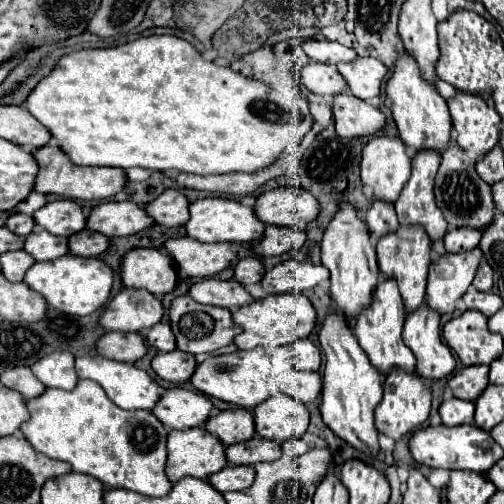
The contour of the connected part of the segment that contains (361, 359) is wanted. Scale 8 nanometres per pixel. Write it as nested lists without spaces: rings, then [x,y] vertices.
[[[334,312],[326,316],[324,326],[318,334],[322,350],[326,352],[326,368],[324,368],[324,388],[322,388],[322,420],[326,426],[346,444],[356,448],[358,452],[378,458],[378,430],[374,426],[374,410],[382,400],[382,376],[368,366],[366,354],[360,350],[352,326],[344,320],[342,314]]]

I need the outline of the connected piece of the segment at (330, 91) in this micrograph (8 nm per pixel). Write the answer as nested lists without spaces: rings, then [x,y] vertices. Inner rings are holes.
[[[310,62],[308,66],[304,66],[300,72],[302,76],[302,84],[318,94],[318,96],[336,96],[336,94],[342,94],[348,90],[348,84],[346,80],[340,76],[340,72],[336,70],[336,66],[332,64],[322,64],[322,62]]]

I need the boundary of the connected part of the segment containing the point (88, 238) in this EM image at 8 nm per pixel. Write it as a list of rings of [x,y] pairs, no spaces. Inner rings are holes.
[[[82,230],[80,234],[70,236],[70,254],[74,256],[82,256],[82,258],[94,258],[100,256],[102,252],[108,250],[110,238],[98,232],[90,232],[90,230]]]

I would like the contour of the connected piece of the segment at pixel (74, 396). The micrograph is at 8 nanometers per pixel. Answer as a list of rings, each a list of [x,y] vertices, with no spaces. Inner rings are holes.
[[[78,380],[76,388],[66,392],[58,388],[48,388],[42,396],[28,400],[30,420],[24,424],[22,434],[24,438],[42,454],[54,460],[64,460],[72,464],[72,470],[78,474],[88,474],[100,480],[110,488],[126,488],[144,496],[160,498],[172,490],[172,482],[168,480],[164,466],[166,466],[166,428],[164,424],[152,414],[144,410],[120,410],[108,402],[108,396],[96,382]]]

